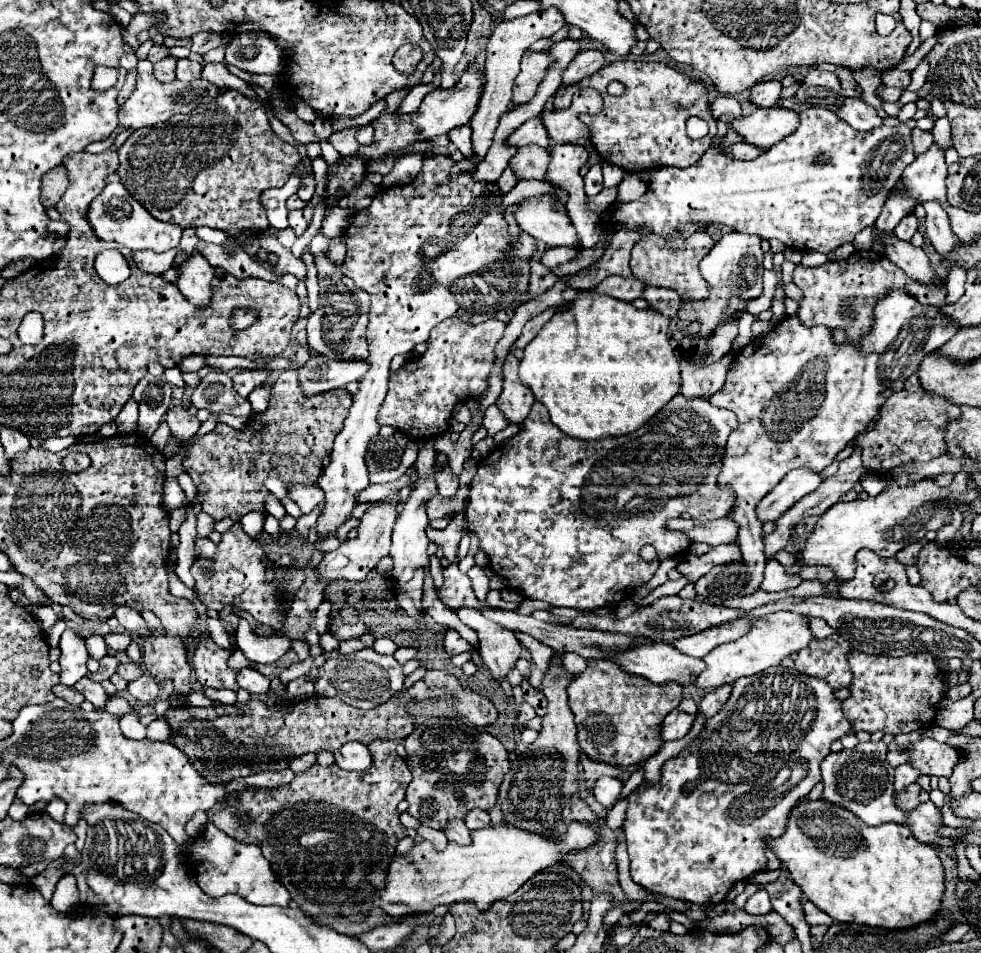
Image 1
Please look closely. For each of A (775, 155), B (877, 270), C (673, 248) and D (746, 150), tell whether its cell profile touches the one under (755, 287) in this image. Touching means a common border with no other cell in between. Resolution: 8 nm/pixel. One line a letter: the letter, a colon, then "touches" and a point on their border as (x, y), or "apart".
A: touches (748, 233)
B: apart
C: touches (704, 279)
D: apart

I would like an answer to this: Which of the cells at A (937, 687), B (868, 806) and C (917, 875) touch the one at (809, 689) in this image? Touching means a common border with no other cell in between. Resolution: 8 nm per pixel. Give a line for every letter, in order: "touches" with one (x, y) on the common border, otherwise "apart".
A: touches (845, 717)
B: touches (820, 764)
C: touches (785, 825)

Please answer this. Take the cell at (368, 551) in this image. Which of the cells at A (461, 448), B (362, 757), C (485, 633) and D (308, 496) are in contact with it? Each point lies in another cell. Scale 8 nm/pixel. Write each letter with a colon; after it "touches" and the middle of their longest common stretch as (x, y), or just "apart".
A: apart
B: apart
C: apart
D: apart

